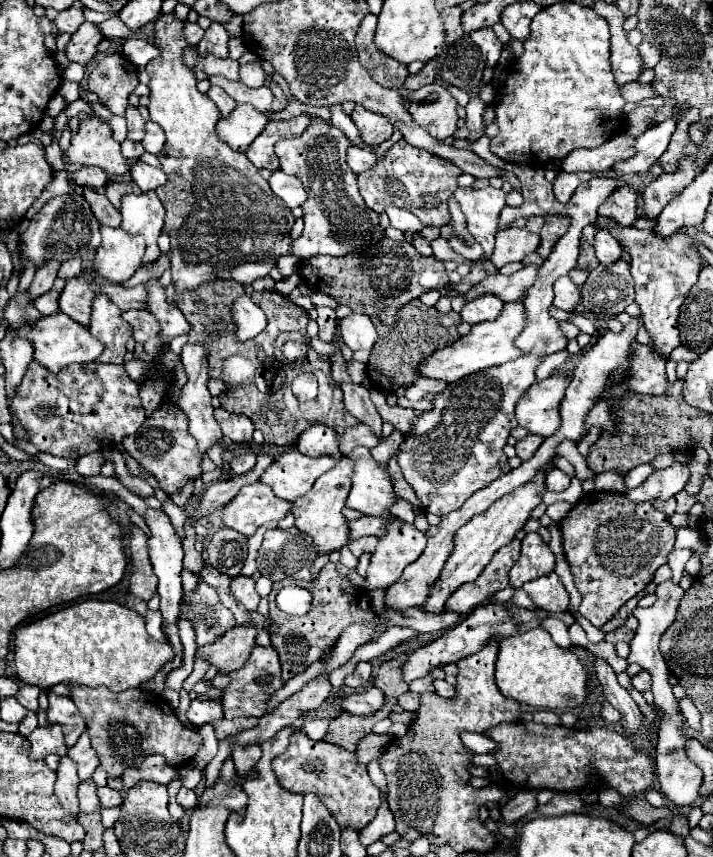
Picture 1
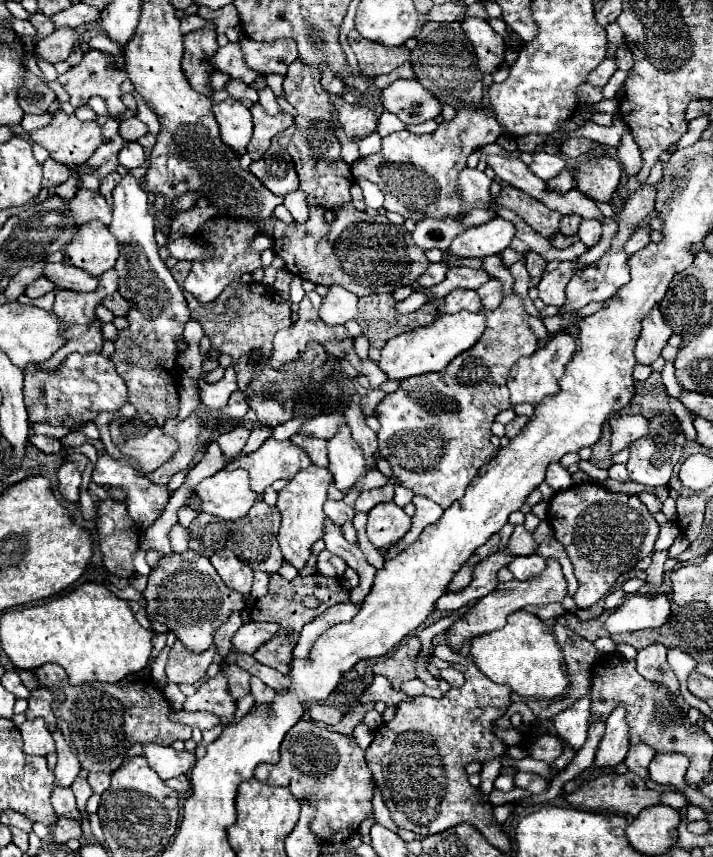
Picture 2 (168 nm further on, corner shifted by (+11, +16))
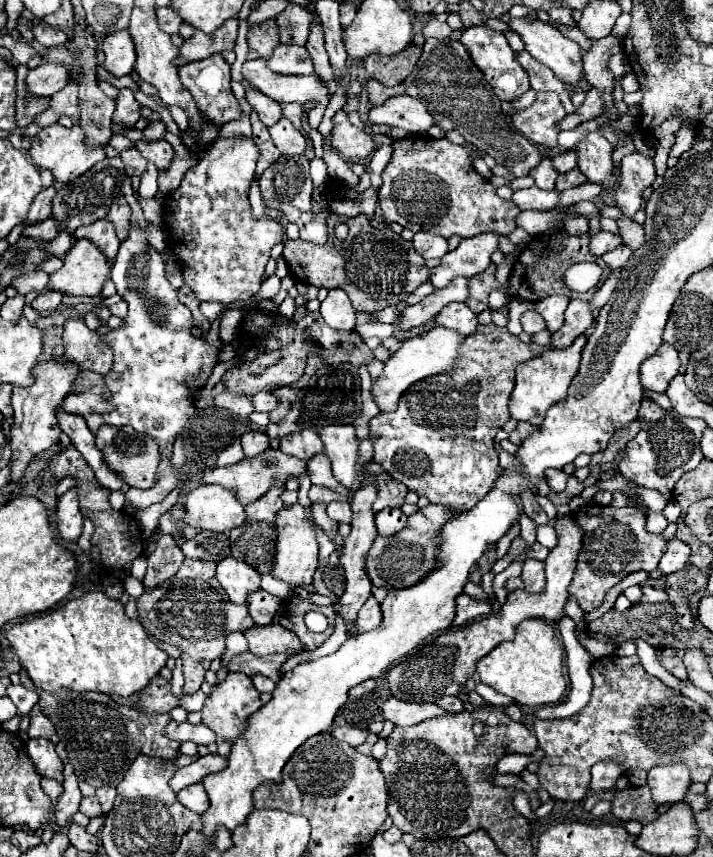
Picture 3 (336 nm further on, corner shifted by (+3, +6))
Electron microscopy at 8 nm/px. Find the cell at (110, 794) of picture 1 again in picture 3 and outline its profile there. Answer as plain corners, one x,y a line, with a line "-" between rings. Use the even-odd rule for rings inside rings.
102,786
96,790
96,796
102,804
102,812
106,814
110,808
112,808
112,802
114,802
114,796
116,796
116,788
110,788
110,786

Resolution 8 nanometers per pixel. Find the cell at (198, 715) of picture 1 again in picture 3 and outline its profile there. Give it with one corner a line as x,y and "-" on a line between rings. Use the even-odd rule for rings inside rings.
230,672
226,676
226,680
222,684
218,684
214,688
214,692
206,698
202,712
202,724
206,724
210,730
216,732
216,744
218,744
218,754
220,756
228,756
230,748
234,744
234,740
238,738
238,734
244,730
246,720
260,708
260,694
254,688
252,680
246,674
240,672

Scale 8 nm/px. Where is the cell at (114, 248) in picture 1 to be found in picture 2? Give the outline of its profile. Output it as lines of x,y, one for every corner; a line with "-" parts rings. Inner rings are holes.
96,220
82,224
72,236
68,248
64,250
64,264
90,272
92,276
100,276
106,270
114,268
120,246
116,238
110,236
106,226

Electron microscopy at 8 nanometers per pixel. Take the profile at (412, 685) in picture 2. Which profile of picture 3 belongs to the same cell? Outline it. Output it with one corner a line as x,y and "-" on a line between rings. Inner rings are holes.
444,696
444,698
438,698
436,704
440,708
444,708
446,712
462,712
464,706
462,706
462,700
458,696

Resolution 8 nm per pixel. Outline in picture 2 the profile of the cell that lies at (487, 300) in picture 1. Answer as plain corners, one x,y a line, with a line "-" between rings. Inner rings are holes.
454,290
446,296
446,306
442,308
444,314
456,314
462,310
468,312
478,312
480,306
480,296
476,294
476,290

